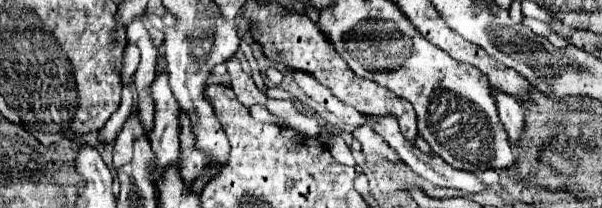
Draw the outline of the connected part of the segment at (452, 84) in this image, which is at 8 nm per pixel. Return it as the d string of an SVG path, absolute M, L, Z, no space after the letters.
M420 41L420 53L416 51L410 55L410 65L396 65L396 69L368 69L368 65L360 65L360 61L356 61L356 53L352 53L352 49L348 49L348 53L344 53L344 49L338 51L346 55L344 59L356 75L380 83L414 105L418 115L418 133L450 167L462 171L504 171L516 163L504 125L500 125L498 119L488 77L484 77L476 67L454 61L448 53L428 41Z

